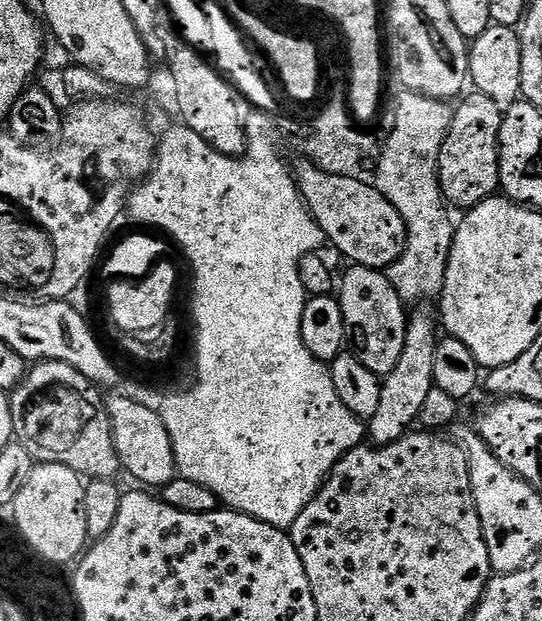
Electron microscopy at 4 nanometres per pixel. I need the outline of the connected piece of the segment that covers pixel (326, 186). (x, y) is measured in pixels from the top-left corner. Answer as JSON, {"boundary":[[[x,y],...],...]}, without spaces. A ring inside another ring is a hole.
{"boundary":[[[307,157],[301,159],[301,163],[294,167],[296,188],[300,190],[304,204],[308,206],[314,221],[322,229],[325,240],[329,244],[333,243],[356,267],[387,269],[390,265],[394,265],[398,257],[402,257],[408,236],[406,225],[402,221],[402,213],[398,213],[398,209],[394,209],[394,205],[390,205],[390,201],[386,201],[384,194],[371,182],[363,183],[365,180],[360,177],[342,177],[326,173],[311,159]]]}

